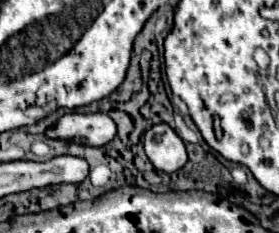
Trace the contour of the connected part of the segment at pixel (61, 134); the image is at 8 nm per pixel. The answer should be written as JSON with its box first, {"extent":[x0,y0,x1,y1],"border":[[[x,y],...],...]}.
{"extent":[45,114,117,146],"border":[[[63,114],[51,128],[45,130],[53,140],[75,140],[85,146],[105,146],[115,138],[117,126],[109,114]]]}

